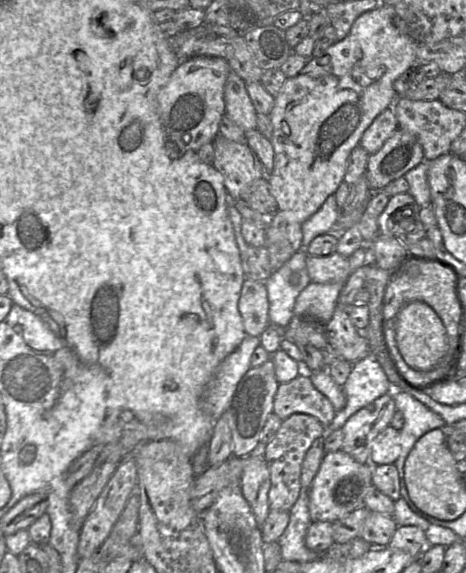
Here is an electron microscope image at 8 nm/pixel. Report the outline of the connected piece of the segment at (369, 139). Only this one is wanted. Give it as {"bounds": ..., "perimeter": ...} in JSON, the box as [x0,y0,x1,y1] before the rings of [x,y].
{"bounds":[359,107,398,155],"perimeter":[[[393,107],[385,109],[363,133],[359,145],[369,155],[381,149],[385,141],[398,129],[398,121]]]}

